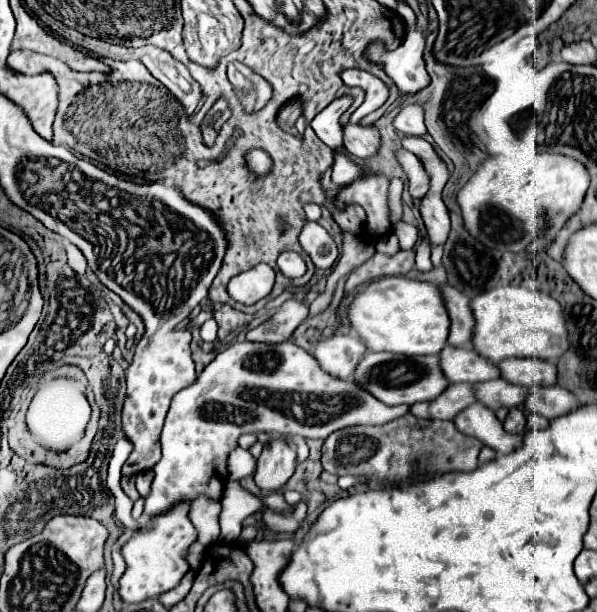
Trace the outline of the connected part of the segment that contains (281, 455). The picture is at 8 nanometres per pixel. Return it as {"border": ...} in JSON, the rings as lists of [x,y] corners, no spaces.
{"border":[[[274,439],[272,443],[264,445],[264,451],[258,457],[254,481],[262,491],[280,491],[292,477],[294,467],[296,449],[286,445],[282,439]]]}

